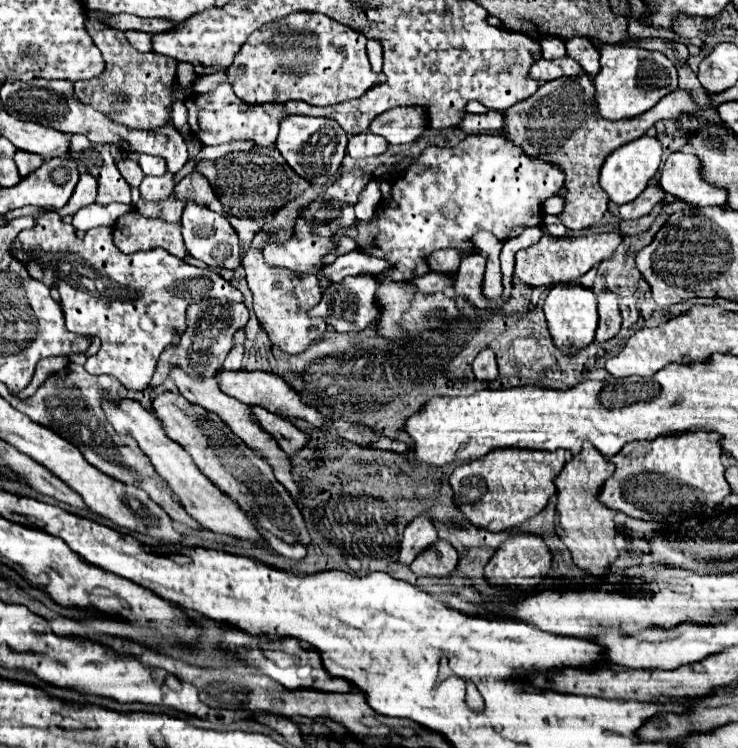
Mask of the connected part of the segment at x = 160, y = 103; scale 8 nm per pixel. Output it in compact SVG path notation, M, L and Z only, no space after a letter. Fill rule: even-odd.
M96 18L86 20L86 32L100 48L106 68L100 76L92 80L76 82L74 96L82 104L88 104L100 110L102 114L106 114L108 118L112 118L112 122L132 130L156 130L166 126L170 122L174 102L186 100L186 92L182 88L174 90L178 62L172 58L164 58L162 54L156 52L146 52L146 54L138 52L128 44L124 32L106 28Z

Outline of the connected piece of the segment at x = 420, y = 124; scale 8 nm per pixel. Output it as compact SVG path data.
M422 106L392 108L372 122L370 132L384 136L390 144L408 144L418 140L424 130L428 130L428 122L428 110Z

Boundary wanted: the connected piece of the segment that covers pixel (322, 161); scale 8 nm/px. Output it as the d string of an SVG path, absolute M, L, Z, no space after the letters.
M290 116L282 120L280 134L276 140L278 150L292 166L292 170L308 180L312 186L328 186L332 184L338 174L342 160L346 156L348 134L340 128L340 124L332 118L310 118L310 116Z

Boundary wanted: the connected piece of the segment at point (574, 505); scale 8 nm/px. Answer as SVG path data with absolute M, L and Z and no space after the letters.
M588 442L584 444L584 450L580 452L580 458L572 458L566 462L562 472L556 478L558 488L558 504L556 504L556 532L562 538L562 542L572 552L574 562L586 570L592 576L602 578L610 564L618 558L618 550L614 546L616 528L612 522L614 510L608 510L606 506L600 506L596 502L596 490L612 476L612 462L608 458L600 458L598 450L592 450Z

